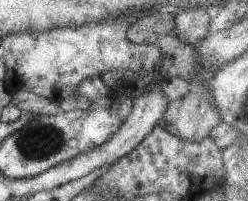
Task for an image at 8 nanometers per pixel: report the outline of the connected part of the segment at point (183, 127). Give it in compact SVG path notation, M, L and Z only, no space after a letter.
M196 95L188 99L170 101L162 120L164 128L170 134L191 143L202 141L221 123L219 110L214 103Z

